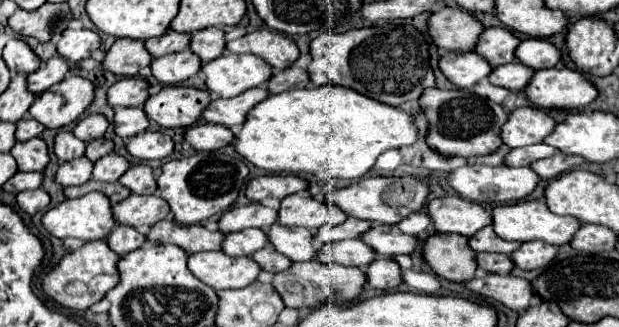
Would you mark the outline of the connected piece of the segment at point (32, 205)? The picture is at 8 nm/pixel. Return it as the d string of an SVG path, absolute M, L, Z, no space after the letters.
M34 189L34 191L24 191L16 195L16 203L22 211L26 211L28 215L34 215L38 211L44 211L50 203L50 197L44 189Z

